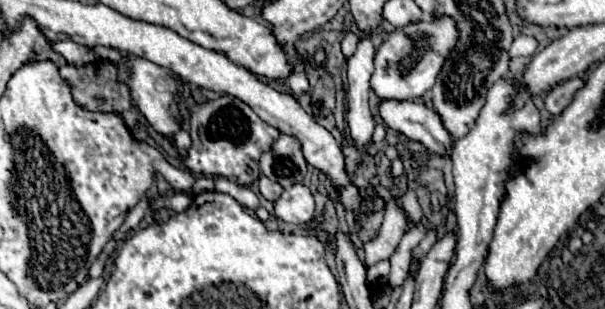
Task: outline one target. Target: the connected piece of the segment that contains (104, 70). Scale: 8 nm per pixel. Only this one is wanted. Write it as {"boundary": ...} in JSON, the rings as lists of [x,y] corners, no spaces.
{"boundary":[[[97,60],[87,66],[63,66],[61,78],[71,86],[73,98],[85,110],[101,112],[125,112],[132,106],[130,91],[117,82],[113,62]]]}

